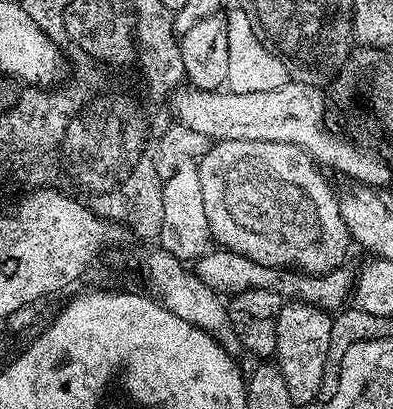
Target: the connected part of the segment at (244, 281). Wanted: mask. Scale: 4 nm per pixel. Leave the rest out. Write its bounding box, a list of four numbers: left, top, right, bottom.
[197,247,353,311]

